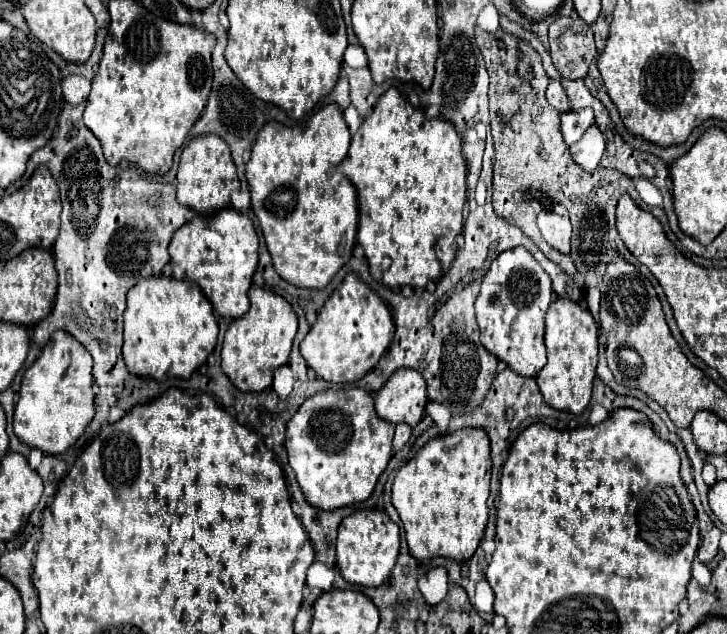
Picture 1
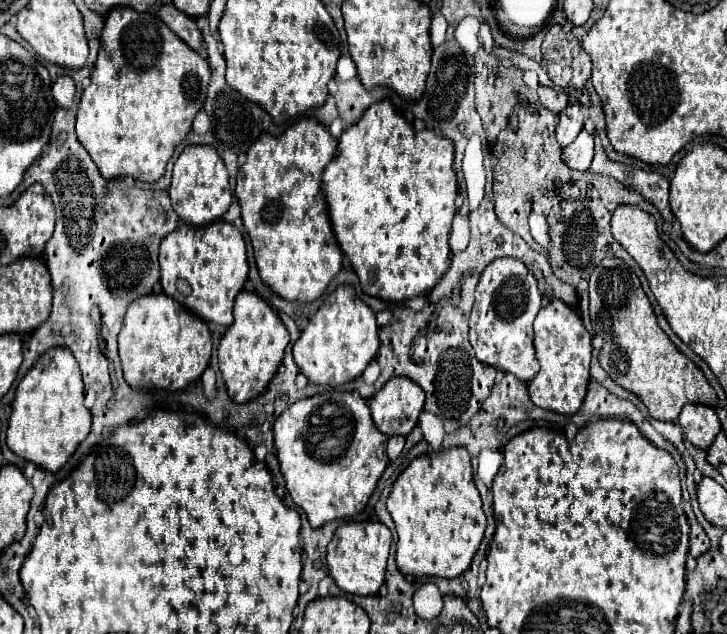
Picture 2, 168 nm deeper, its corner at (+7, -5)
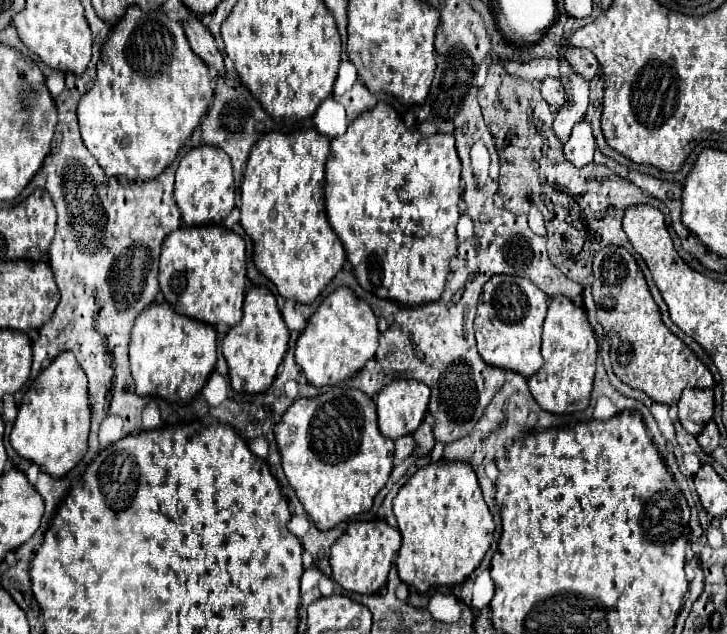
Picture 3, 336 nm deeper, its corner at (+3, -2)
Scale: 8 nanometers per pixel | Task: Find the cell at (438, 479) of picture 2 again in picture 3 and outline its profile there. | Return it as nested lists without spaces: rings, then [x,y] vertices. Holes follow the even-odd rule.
[[[441,460],[419,470],[393,498],[393,514],[403,538],[395,560],[399,578],[419,592],[469,578],[489,550],[495,532],[475,470],[467,462]]]

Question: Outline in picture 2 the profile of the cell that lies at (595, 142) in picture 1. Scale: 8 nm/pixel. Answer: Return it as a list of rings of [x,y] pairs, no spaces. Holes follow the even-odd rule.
[[[581,131],[575,141],[567,147],[563,147],[563,163],[569,169],[587,171],[593,159],[593,135],[589,131]]]

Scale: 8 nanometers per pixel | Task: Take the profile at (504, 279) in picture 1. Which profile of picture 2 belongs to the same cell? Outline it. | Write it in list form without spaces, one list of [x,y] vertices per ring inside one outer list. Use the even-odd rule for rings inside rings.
[[[495,259],[489,263],[477,283],[475,305],[469,317],[469,341],[477,359],[529,383],[539,373],[533,349],[533,321],[539,309],[541,293],[537,289],[537,279],[519,259]]]

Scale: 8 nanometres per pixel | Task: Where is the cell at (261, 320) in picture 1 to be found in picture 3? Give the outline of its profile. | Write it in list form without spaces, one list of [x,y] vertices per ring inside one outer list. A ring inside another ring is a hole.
[[[253,286],[245,294],[243,318],[233,326],[223,340],[223,356],[229,366],[229,378],[235,392],[261,394],[265,392],[277,374],[277,368],[287,352],[289,328],[285,326],[277,308],[275,296],[265,286]]]

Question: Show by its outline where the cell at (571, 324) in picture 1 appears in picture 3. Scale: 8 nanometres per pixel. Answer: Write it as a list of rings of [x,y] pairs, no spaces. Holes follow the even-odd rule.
[[[567,296],[551,298],[547,318],[543,324],[543,368],[529,378],[531,394],[537,404],[553,414],[565,412],[581,412],[589,404],[595,362],[597,362],[597,340],[593,328],[587,322],[587,314],[583,308],[575,306]]]

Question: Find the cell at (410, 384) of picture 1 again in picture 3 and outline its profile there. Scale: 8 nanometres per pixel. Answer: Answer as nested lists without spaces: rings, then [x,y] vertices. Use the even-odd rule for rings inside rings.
[[[393,380],[387,384],[375,400],[381,434],[391,440],[413,434],[427,414],[429,394],[429,388],[415,380]]]

